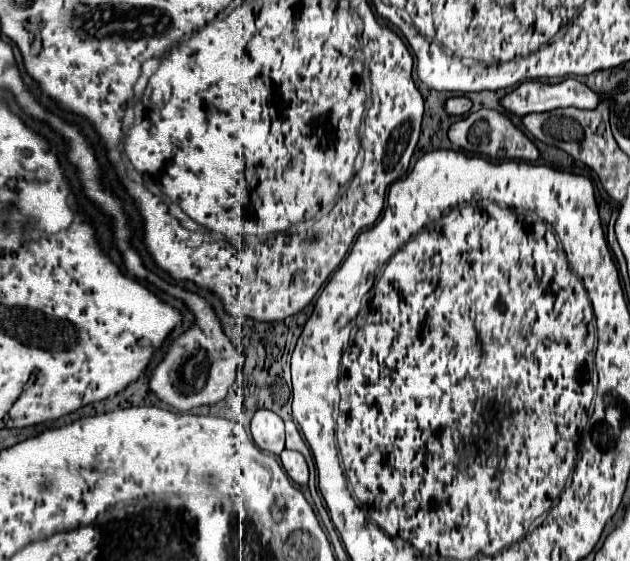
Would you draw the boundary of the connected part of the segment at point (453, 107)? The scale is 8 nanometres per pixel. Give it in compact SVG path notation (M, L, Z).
M454 96L454 98L448 98L444 102L444 110L446 114L452 114L452 116L462 116L470 110L472 102L466 98L466 96Z

